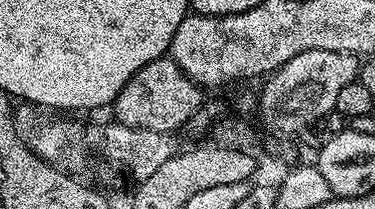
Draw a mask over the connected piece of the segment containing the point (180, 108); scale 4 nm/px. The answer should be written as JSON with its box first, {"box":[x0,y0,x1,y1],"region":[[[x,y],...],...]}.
{"box":[113,57,204,133],"region":[[[169,57],[149,61],[117,93],[113,104],[114,122],[132,127],[133,129],[153,129],[154,131],[165,131],[168,133],[178,132],[178,127],[190,124],[194,115],[200,107],[204,106],[204,92],[199,84],[188,77],[185,72],[176,65]]]}

